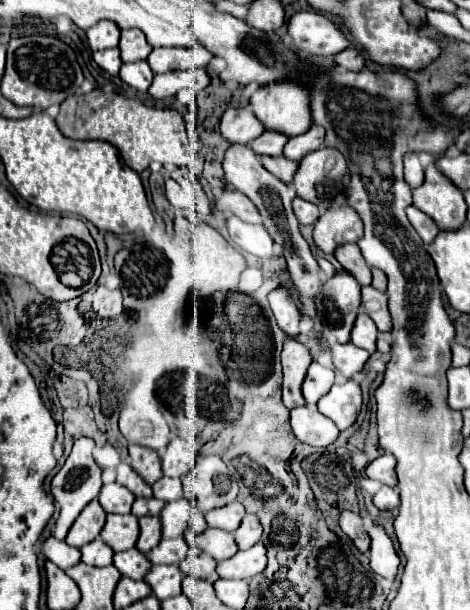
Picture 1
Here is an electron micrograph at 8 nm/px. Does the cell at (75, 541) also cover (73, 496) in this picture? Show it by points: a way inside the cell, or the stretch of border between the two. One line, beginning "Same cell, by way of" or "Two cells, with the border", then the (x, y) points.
Two cells, with the border (65, 540), (70, 527), (72, 527), (74, 521), (77, 521), (78, 515), (86, 508), (86, 505), (89, 505), (94, 499), (98, 498)

